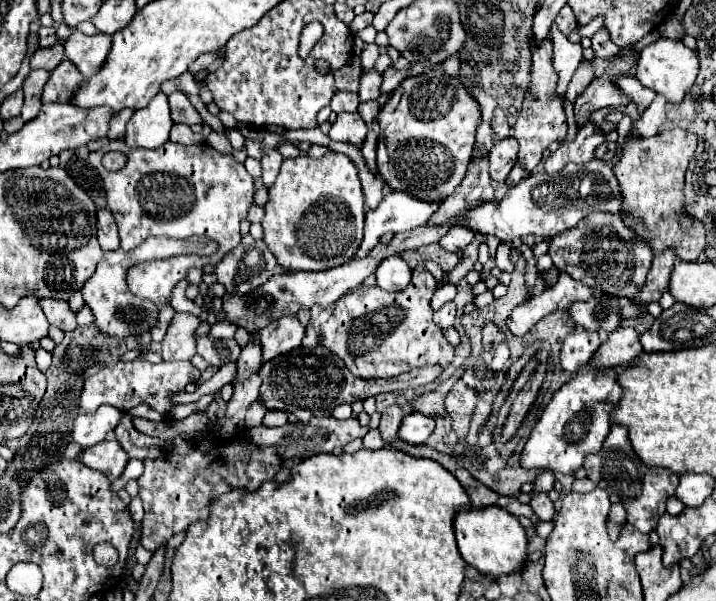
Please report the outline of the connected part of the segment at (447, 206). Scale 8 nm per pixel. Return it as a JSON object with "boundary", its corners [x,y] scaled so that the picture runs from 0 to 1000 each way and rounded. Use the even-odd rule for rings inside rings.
{"boundary":[[[663,243],[647,303],[638,309],[638,316],[633,316],[627,329],[622,329],[622,336],[616,336],[616,349],[610,353],[610,363],[605,363],[605,373],[619,373],[630,359],[663,339],[689,333],[689,319],[689,300],[683,293],[683,260],[675,256],[669,243]]]}

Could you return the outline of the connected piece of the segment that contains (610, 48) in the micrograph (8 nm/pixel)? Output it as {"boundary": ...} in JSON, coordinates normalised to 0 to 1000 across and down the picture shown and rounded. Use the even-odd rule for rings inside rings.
{"boundary":[[[837,50],[825,63],[825,80],[828,80],[828,87],[831,87],[834,97],[845,97],[845,100],[856,97],[865,87],[865,80],[851,67],[851,57],[845,57],[845,50]]]}

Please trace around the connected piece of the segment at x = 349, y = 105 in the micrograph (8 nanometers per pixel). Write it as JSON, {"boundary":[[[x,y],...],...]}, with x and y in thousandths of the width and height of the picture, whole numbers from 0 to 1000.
{"boundary":[[[468,153],[462,166],[462,183],[465,186],[496,186],[501,176],[501,156],[496,153]]]}

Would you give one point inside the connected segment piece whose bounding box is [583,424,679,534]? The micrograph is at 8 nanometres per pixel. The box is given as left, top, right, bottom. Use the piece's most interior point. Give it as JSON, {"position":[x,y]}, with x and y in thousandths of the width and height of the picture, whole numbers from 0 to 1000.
{"position":[898,815]}

